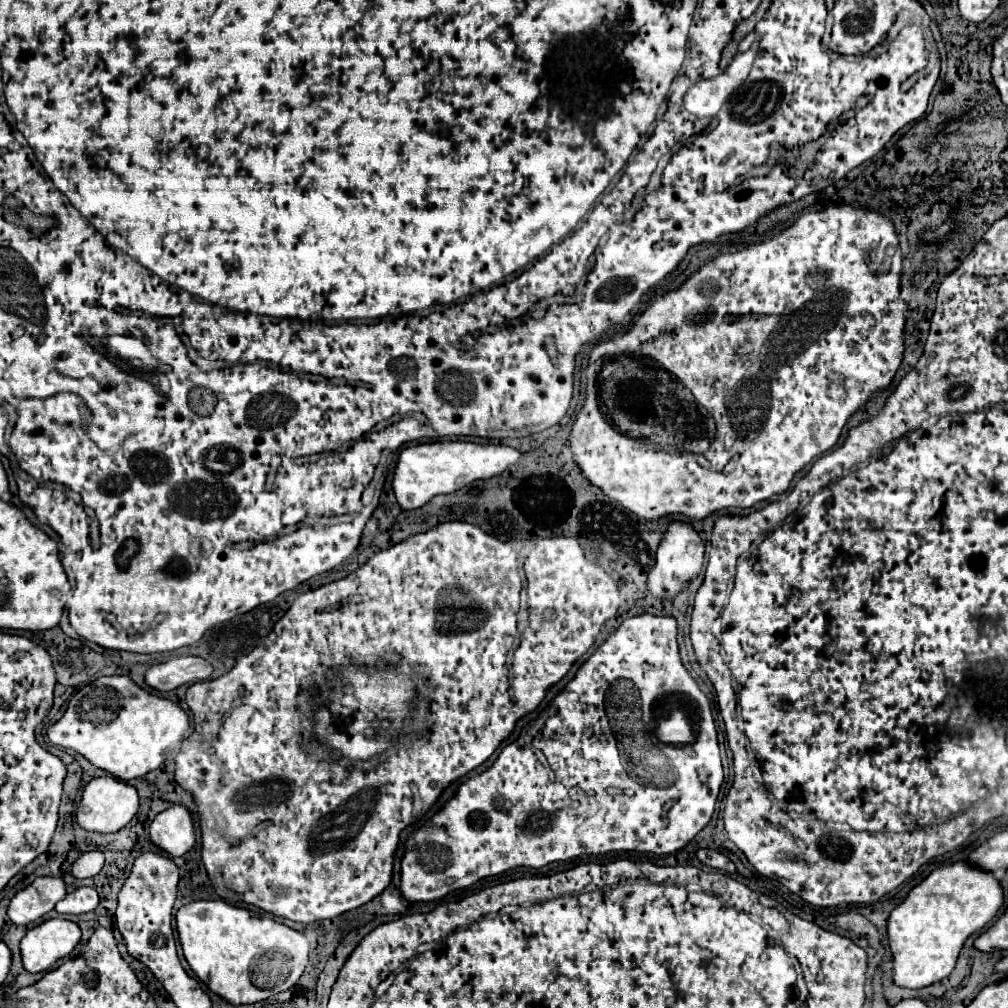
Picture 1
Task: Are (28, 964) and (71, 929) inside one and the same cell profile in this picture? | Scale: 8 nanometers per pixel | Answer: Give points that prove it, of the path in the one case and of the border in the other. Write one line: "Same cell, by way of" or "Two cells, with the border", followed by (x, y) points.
Same cell, by way of (53, 949)

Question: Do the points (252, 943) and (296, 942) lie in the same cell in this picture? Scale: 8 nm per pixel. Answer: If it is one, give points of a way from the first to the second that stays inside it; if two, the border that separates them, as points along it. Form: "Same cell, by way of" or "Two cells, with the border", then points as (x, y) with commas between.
Same cell, by way of (274, 937)

